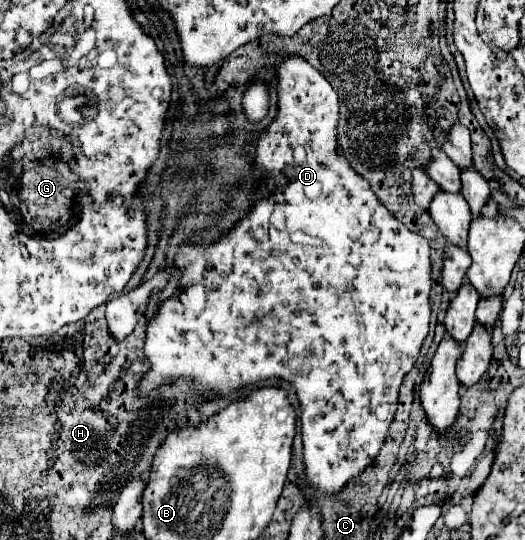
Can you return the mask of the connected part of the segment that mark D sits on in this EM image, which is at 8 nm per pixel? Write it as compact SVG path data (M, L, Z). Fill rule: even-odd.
M299 57L287 59L281 63L279 69L279 83L277 83L277 95L279 95L279 111L271 127L261 133L257 143L257 167L253 169L255 175L263 177L263 185L259 189L259 201L249 211L249 215L239 221L237 227L229 231L219 243L211 245L209 249L197 247L197 245L183 245L177 251L177 269L181 271L181 293L163 301L159 307L157 317L147 327L147 341L145 341L145 355L151 361L151 369L141 381L139 391L143 395L161 389L165 383L173 383L179 377L193 379L193 387L199 395L211 395L211 393L231 393L233 389L249 383L257 383L261 379L279 377L289 383L293 383L301 411L303 411L303 457L305 457L305 471L309 477L311 487L335 495L339 489L345 487L345 483L357 475L363 473L367 465L377 457L381 451L381 445L387 437L391 419L397 409L397 397L399 397L399 385L403 377L413 369L419 349L423 345L423 339L429 333L429 291L431 291L431 261L429 261L429 243L417 235L409 233L405 225L401 225L375 197L375 193L369 189L369 183L363 177L357 177L353 169L349 169L349 163L341 153L337 151L337 119L339 119L339 97L329 85L329 81L313 69L307 61L301 61Z

